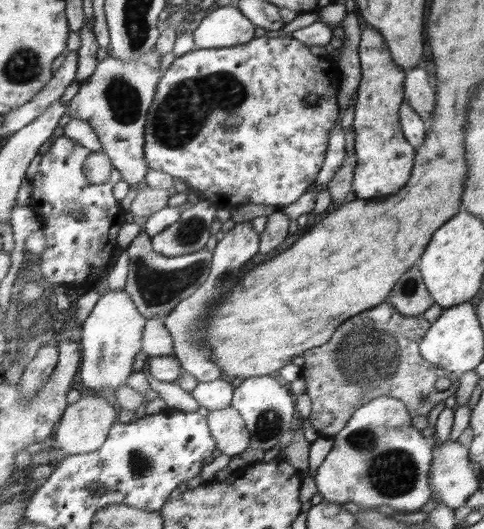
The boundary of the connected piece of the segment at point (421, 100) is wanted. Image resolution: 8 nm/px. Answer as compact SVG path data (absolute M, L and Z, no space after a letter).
M421 66L408 70L406 97L412 109L422 117L429 130L436 97L434 97L434 89L430 87L428 73Z

